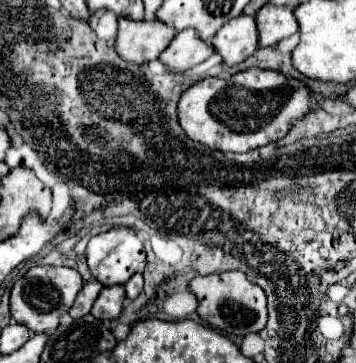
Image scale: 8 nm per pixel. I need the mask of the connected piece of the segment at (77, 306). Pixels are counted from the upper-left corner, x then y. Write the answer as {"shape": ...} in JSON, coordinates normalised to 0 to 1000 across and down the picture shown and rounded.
{"shape":[[[267,769],[250,774],[250,780],[239,780],[233,796],[222,802],[222,813],[216,813],[216,824],[211,824],[194,868],[205,879],[222,879],[222,873],[244,868],[256,857],[256,846],[261,846],[261,835],[267,835],[267,824],[272,824],[272,813],[278,813],[284,796],[289,796],[289,785],[278,774],[267,774]]]}

